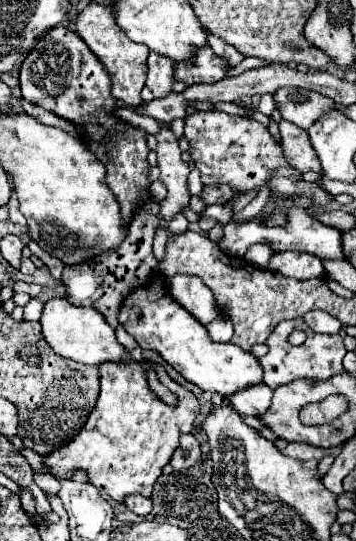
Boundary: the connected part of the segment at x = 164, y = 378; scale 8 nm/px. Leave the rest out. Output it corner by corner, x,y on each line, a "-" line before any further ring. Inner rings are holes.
128,359
126,363
100,365
100,397
96,407
82,431
70,441
70,445
62,445
60,451
52,451
44,457
46,473
58,479
72,479
72,473
82,469
88,473
88,481
94,487
118,503
124,503
124,497
130,493
140,493
144,497
152,495
156,479
180,445
180,435
192,433
194,419
200,413
198,399
182,385
172,381
164,367
156,363
152,365
156,367
158,379
178,395
178,405
164,405
148,389
144,369
136,361

